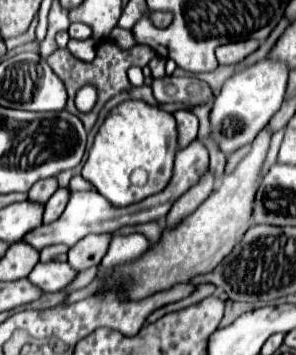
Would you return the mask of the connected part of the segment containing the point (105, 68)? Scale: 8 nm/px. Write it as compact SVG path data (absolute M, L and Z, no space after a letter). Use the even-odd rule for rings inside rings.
M107 39L107 41L103 41L103 43L97 45L97 57L95 57L95 61L91 61L91 63L83 63L83 61L75 59L67 49L57 49L55 53L51 53L51 55L47 57L47 63L49 63L49 67L53 69L53 73L63 81L63 85L65 85L65 89L67 89L69 99L67 99L67 107L65 107L65 109L67 109L69 113L77 115L77 117L83 121L83 125L87 127L87 131L91 131L93 125L97 123L97 117L99 117L99 111L103 109L103 105L105 105L111 97L119 95L121 91L129 91L129 89L131 89L127 71L129 71L129 67L133 65L133 61L135 61L137 67L145 67L153 55L155 55L155 51L153 51L151 47L147 47L147 45L137 45L137 47L133 47L133 49L121 49L117 43L113 43L111 39ZM87 83L97 83L99 101L97 101L97 105L95 105L95 109L93 109L91 113L83 115L83 113L75 107L73 99L75 99L75 93L77 93L83 85L87 85Z

